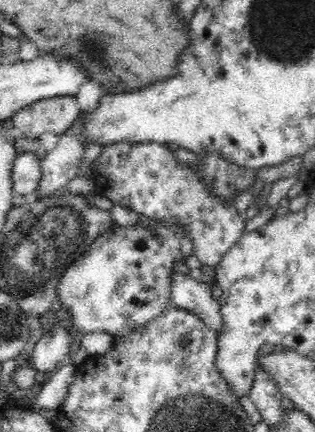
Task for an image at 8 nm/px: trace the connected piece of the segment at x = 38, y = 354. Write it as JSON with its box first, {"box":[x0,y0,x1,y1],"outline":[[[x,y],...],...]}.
{"box":[29,324,72,372],"outline":[[[53,324],[39,333],[39,340],[35,342],[29,366],[36,372],[52,372],[54,368],[72,355],[70,348],[72,330]]]}

